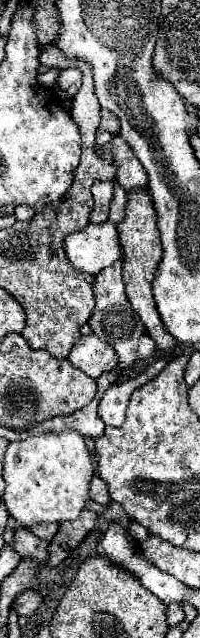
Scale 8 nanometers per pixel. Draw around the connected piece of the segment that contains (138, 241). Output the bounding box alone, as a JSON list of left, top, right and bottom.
[117,193,177,353]

